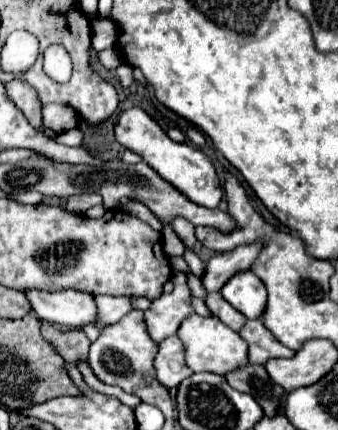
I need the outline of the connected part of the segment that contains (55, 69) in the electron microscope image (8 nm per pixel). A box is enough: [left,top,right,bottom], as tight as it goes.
[45,45,71,83]

